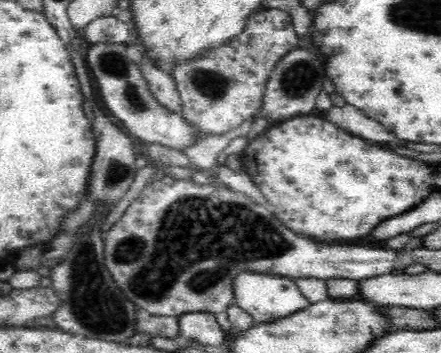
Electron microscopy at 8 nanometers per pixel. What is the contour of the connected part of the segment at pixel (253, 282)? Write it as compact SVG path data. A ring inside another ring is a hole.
M240 272L240 275L236 275L236 279L232 281L232 290L234 290L234 303L247 311L256 324L270 323L274 319L302 311L311 304L297 286L296 279L271 273Z

